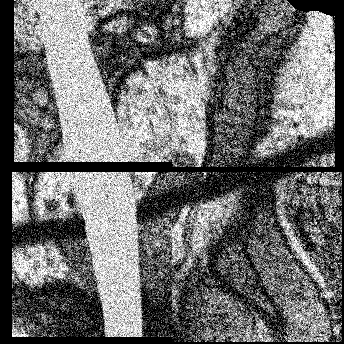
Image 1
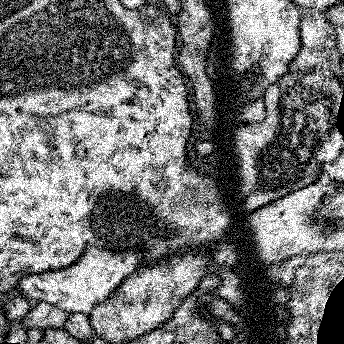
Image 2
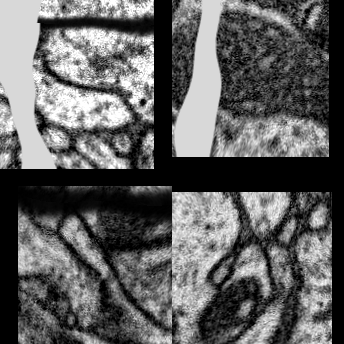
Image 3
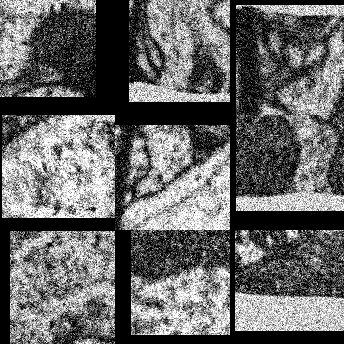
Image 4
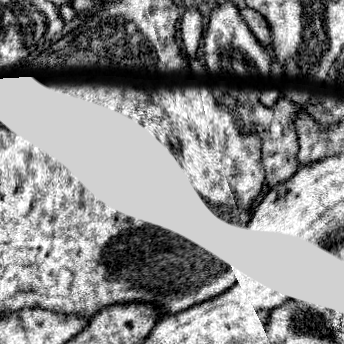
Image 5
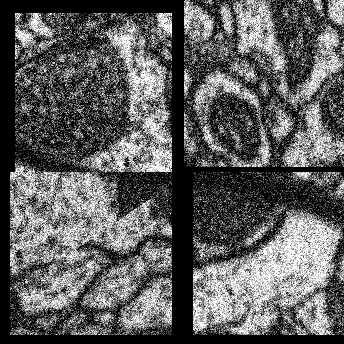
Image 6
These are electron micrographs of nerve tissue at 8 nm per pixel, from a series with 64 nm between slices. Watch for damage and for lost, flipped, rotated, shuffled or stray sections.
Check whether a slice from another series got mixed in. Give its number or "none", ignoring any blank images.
1

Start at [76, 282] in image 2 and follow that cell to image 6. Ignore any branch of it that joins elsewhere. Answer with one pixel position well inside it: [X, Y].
[58, 286]

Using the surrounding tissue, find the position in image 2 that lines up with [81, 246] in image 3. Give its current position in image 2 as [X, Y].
[229, 269]

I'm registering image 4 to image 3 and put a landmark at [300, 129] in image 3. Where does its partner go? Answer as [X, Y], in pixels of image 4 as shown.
[190, 281]

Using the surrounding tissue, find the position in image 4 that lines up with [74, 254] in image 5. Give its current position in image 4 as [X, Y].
[10, 42]

